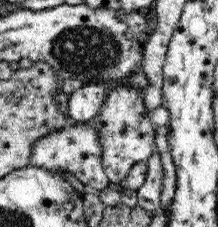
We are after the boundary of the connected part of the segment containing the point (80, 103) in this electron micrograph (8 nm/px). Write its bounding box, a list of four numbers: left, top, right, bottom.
[67,84,108,123]

